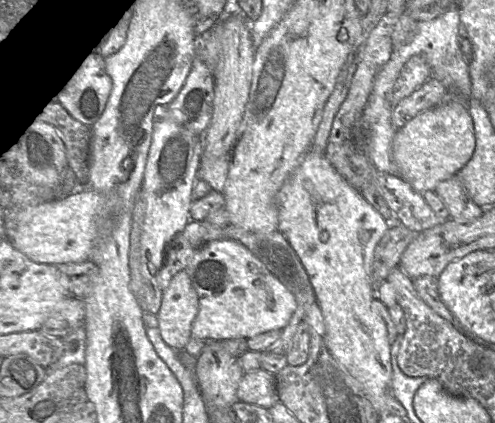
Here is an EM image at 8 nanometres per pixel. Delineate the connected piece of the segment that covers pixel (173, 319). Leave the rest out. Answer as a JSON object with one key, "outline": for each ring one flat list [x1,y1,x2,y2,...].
{"outline":[[181,271,164,290,156,316,163,340,175,350,183,350,190,339,197,313,197,293,187,272]]}

